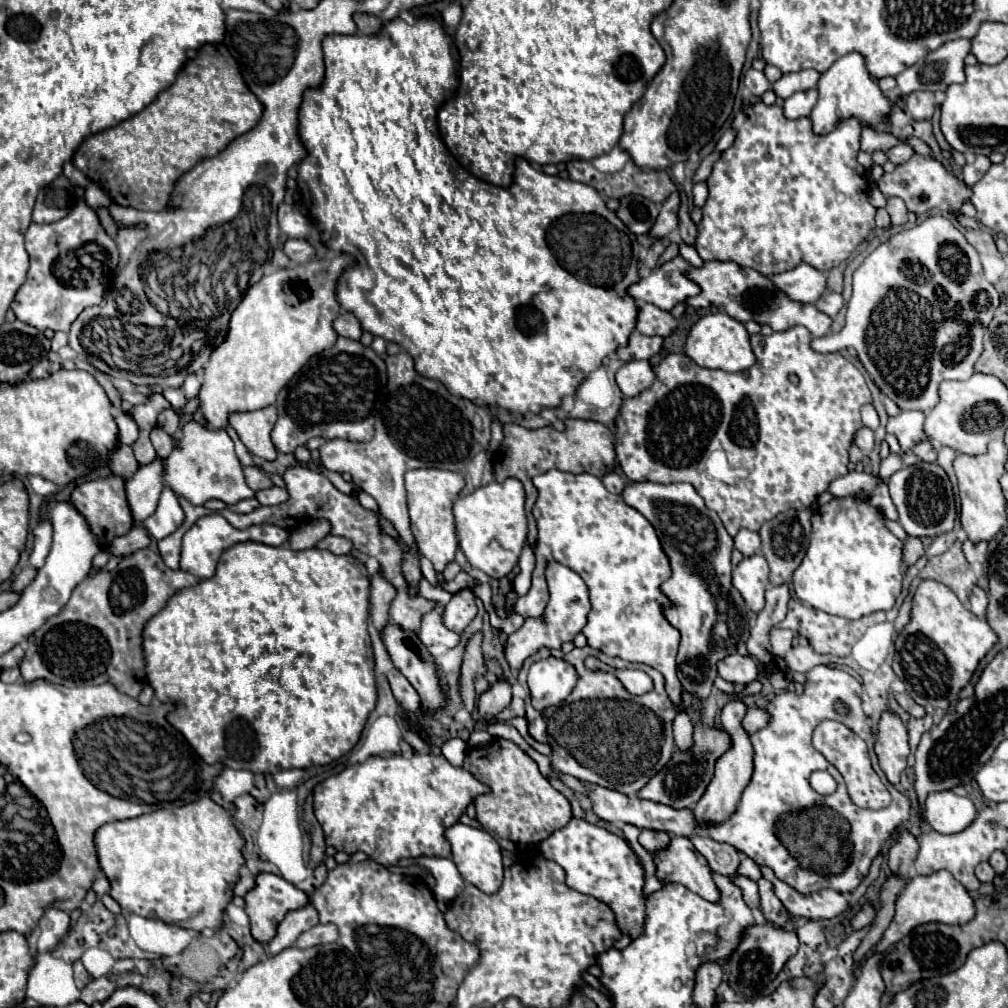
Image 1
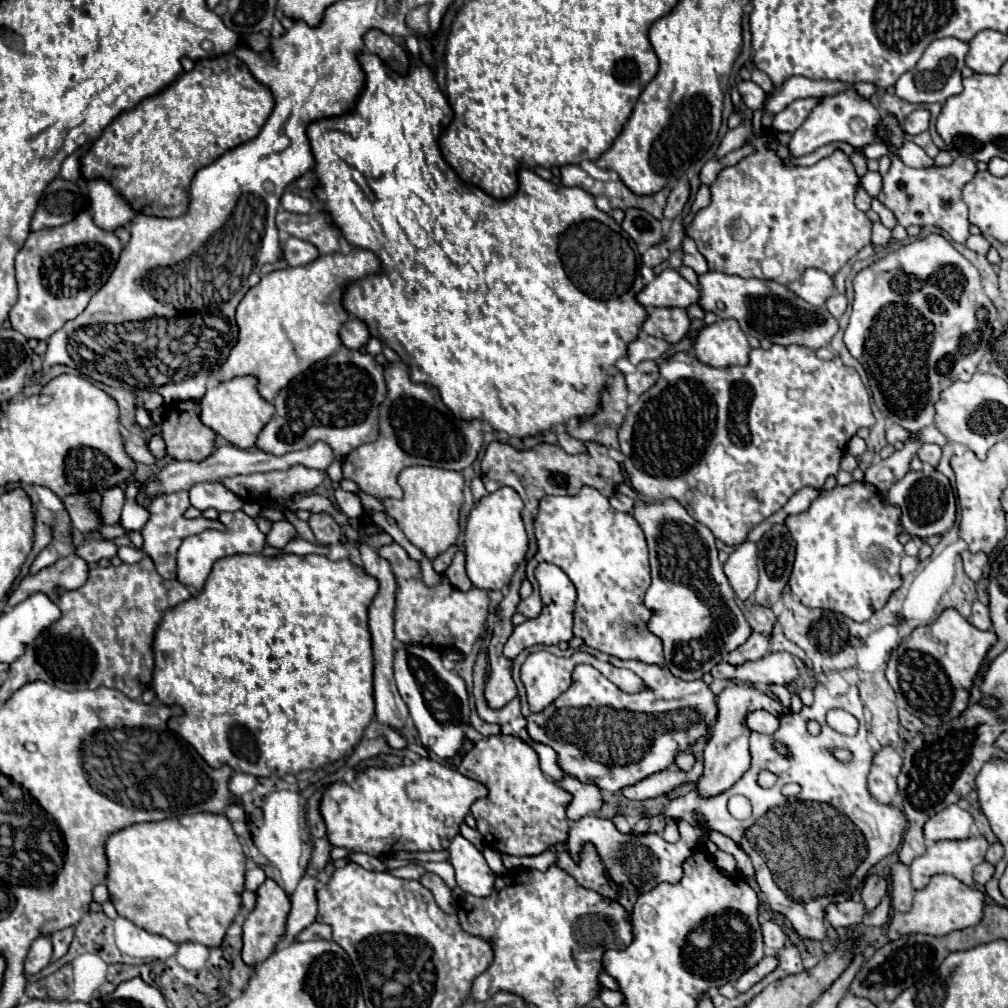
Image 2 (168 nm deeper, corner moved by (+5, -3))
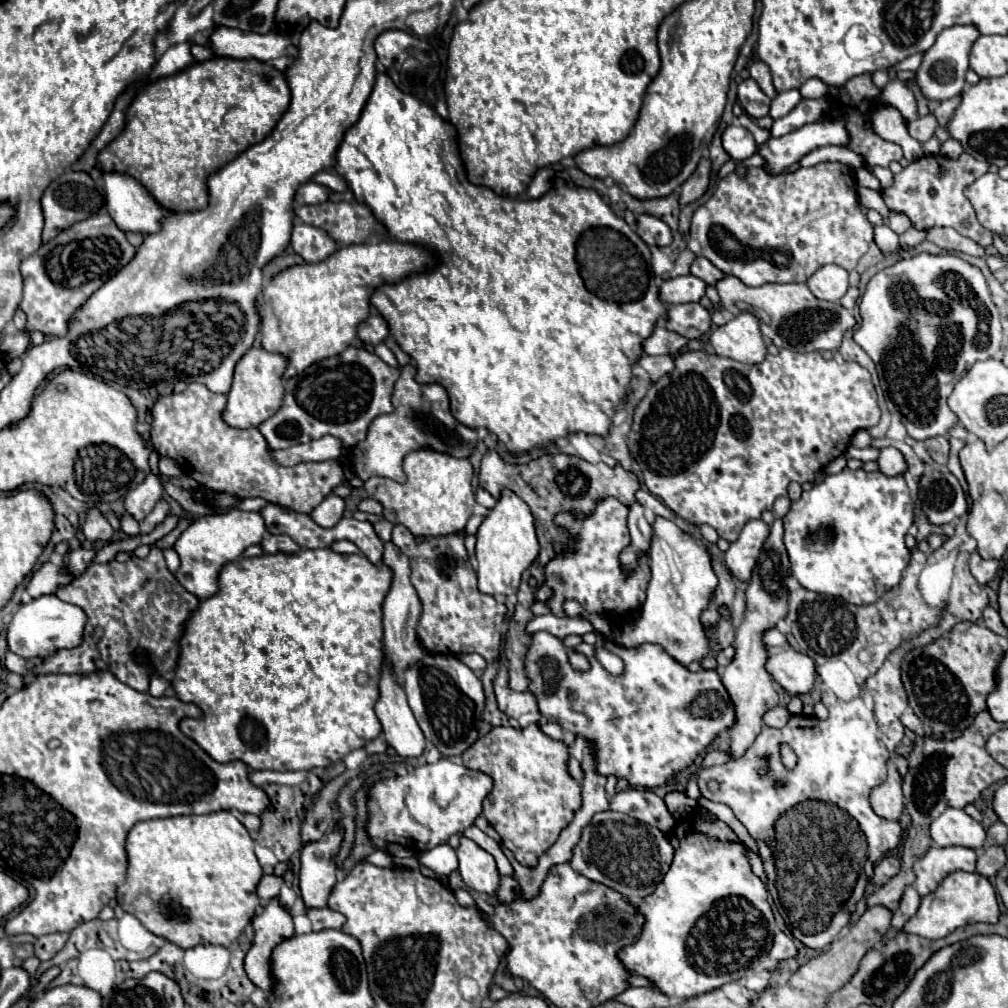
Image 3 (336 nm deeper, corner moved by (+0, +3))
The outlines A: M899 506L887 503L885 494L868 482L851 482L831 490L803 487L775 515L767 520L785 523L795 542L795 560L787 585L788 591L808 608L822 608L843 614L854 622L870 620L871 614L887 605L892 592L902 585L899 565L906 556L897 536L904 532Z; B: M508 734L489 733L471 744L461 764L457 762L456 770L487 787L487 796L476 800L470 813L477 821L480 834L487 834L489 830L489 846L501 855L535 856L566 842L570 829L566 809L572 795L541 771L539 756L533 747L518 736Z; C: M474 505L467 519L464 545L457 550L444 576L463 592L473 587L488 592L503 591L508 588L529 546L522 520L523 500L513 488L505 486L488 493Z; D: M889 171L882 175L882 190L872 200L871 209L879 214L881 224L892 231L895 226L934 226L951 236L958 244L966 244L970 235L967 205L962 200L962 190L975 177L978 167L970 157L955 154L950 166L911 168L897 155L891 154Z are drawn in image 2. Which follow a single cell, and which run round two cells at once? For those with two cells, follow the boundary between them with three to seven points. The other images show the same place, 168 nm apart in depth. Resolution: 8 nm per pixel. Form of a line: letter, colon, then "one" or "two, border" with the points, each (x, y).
A: two, border (821, 490), (803, 511), (790, 514), (784, 522)
B: one
C: two, border (463, 546), (465, 573), (474, 586)
D: two, border (876, 198), (894, 215), (898, 224)

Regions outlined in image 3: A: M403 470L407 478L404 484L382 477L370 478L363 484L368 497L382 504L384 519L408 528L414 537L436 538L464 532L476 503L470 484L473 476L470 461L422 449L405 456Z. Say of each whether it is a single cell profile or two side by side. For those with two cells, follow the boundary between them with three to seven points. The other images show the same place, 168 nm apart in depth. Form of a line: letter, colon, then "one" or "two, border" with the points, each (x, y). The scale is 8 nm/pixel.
A: one

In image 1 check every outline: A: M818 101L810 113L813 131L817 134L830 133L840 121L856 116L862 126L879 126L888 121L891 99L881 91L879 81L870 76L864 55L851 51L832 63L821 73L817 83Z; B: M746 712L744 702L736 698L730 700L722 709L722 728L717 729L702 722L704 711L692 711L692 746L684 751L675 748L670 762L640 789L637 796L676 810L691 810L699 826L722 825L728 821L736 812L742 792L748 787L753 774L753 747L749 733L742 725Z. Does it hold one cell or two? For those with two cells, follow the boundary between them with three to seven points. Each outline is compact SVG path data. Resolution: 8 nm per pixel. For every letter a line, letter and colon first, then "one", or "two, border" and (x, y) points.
A: one
B: two, border (722, 727), (731, 739), (731, 747), (715, 763), (712, 778), (691, 810)

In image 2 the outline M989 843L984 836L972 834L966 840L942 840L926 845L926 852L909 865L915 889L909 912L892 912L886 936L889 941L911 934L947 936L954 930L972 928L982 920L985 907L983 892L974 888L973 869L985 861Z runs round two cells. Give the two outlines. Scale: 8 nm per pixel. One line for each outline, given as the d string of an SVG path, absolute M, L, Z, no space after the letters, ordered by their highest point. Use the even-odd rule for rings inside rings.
M972 834L966 840L942 840L927 844L926 852L912 860L909 865L913 888L915 891L925 888L936 874L951 874L961 880L963 884L974 887L976 882L973 879L973 869L978 863L985 861L988 846L990 845L987 843L987 839L978 834Z
M936 874L925 888L915 892L909 912L892 912L886 936L889 941L911 934L942 937L954 930L972 928L983 918L985 896L980 890L963 884L951 874Z

